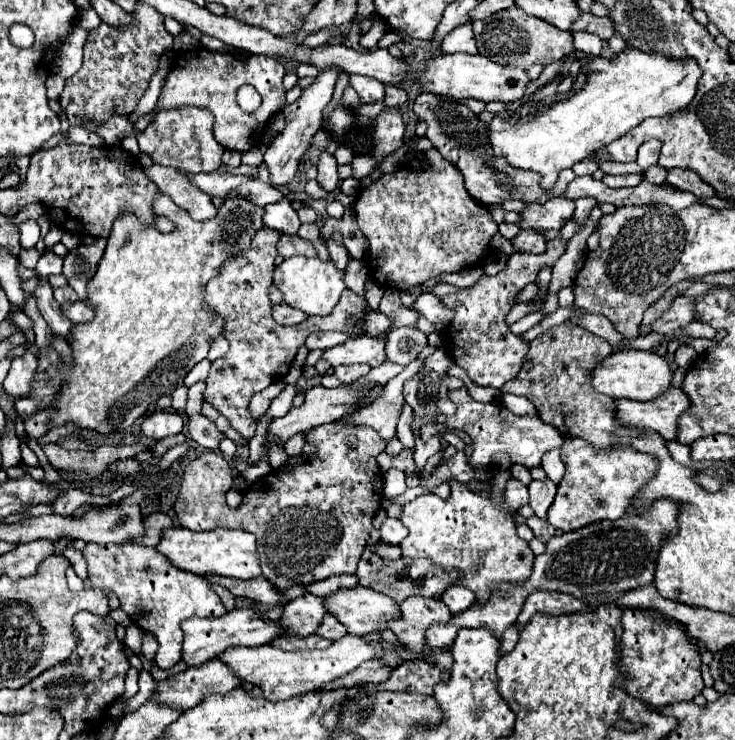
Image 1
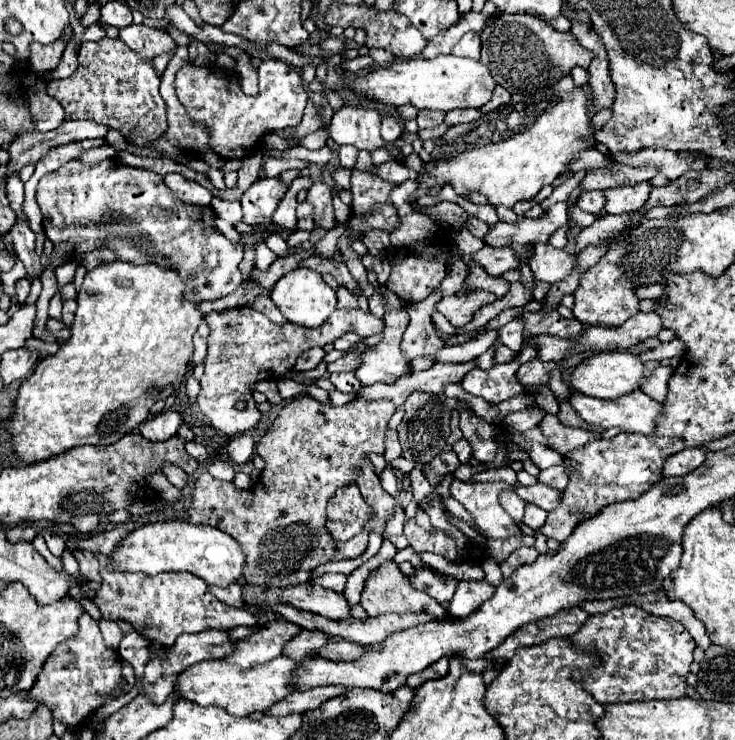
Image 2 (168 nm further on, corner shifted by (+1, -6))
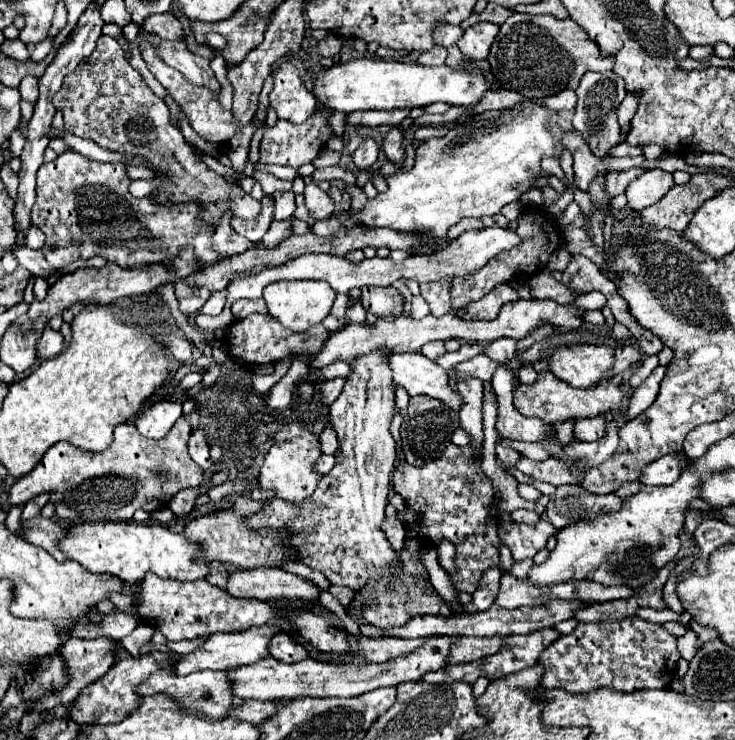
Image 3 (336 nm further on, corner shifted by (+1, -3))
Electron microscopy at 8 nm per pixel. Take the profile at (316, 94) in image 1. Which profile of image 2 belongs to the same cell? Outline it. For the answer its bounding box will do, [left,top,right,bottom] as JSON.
[242,176,286,224]

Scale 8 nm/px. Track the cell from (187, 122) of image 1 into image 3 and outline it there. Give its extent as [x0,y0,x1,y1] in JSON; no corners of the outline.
[26,227,44,249]

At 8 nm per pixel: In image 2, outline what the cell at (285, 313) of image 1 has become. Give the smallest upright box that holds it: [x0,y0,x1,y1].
[250,296,288,324]

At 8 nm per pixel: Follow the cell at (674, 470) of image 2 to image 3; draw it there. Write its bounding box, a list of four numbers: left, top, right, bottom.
[640,455,682,485]

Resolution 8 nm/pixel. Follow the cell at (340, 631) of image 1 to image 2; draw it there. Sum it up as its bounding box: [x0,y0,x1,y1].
[282,630,330,660]

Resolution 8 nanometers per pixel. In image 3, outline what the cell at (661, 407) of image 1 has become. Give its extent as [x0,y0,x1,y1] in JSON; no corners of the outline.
[514,371,624,423]

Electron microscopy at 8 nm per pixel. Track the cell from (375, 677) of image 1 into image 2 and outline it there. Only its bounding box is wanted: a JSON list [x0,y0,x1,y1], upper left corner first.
[266,686,346,716]

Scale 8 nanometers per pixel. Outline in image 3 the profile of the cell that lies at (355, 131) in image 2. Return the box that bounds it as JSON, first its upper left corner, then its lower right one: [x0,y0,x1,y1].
[352,137,378,169]

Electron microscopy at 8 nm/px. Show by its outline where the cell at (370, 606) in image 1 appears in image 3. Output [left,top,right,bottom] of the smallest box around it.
[226,569,320,601]

